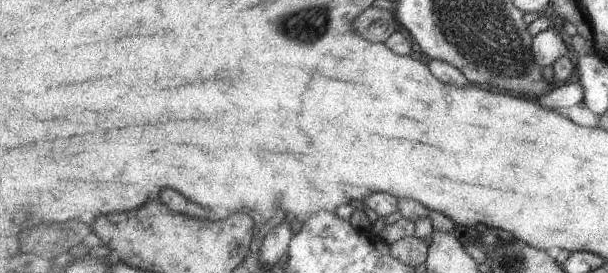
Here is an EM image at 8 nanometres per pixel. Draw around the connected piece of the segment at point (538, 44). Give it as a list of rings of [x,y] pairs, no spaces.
[[[553,27],[547,28],[542,33],[536,35],[533,41],[533,56],[537,66],[541,68],[551,66],[563,55],[570,55],[567,51],[569,46],[565,45],[566,36],[557,33]]]

